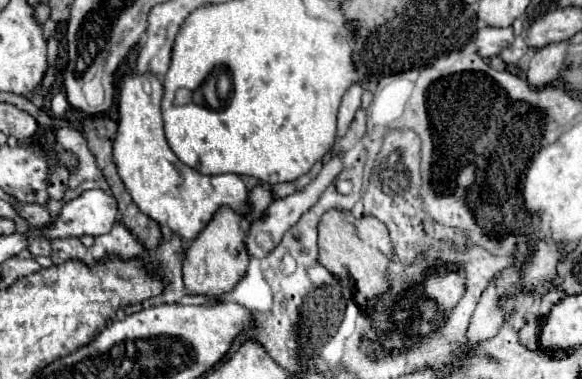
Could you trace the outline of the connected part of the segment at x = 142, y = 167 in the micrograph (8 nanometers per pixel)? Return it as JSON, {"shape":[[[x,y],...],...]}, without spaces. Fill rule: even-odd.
{"shape":[[[122,74],[118,82],[120,120],[112,146],[114,164],[118,166],[118,174],[138,208],[150,218],[154,218],[158,224],[166,222],[174,234],[190,242],[210,222],[210,218],[220,206],[228,204],[238,212],[246,212],[248,190],[238,174],[208,176],[192,170],[190,166],[178,160],[164,136],[160,100],[162,84],[158,78],[154,78],[154,74]]]}

